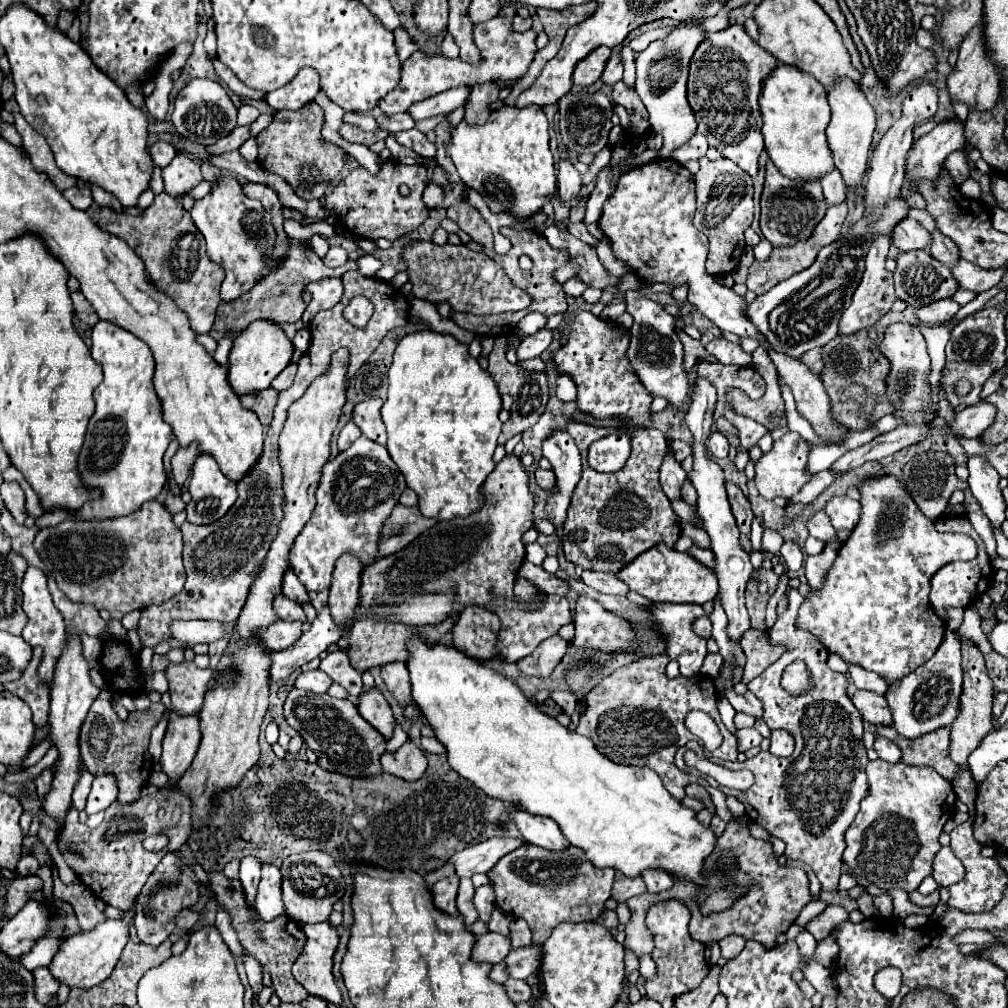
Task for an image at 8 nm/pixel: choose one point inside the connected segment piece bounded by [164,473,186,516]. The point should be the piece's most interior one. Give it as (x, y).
(174, 504)

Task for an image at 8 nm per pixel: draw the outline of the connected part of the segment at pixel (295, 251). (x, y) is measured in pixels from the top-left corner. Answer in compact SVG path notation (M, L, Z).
M289 239L288 252L286 252L286 260L282 260L282 264L278 264L278 268L270 274L266 274L250 292L242 294L238 300L230 300L230 302L222 302L218 306L216 312L216 322L214 328L208 332L214 340L220 340L222 336L226 336L228 332L240 334L250 322L258 320L258 318L268 318L274 320L278 324L284 322L296 322L302 318L302 312L306 308L306 304L302 302L302 292L304 288L314 282L320 280L324 276L342 276L346 272L344 266L340 268L326 268L322 264L322 260L316 256L316 252L301 241Z

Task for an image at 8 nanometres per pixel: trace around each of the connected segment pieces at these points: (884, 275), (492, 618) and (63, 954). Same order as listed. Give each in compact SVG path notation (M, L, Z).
M874 236L872 240L872 246L866 254L866 270L862 274L862 280L852 296L852 304L842 312L842 318L840 318L840 334L854 334L862 328L872 328L880 316L884 316L894 300L896 300L896 294L894 294L894 280L892 280L892 272L888 272L884 268L884 262L886 262L886 256L888 256L888 248L890 248L890 238L888 236Z
M482 606L464 608L458 622L452 628L452 648L488 660L496 656L494 644L500 630L500 618L494 612L486 612Z
M134 904L130 910L122 910L122 918L106 918L106 922L96 924L92 930L82 930L80 934L72 934L62 942L62 948L56 952L50 972L60 980L66 982L70 988L92 988L94 984L104 982L116 962L120 960L122 948L130 940L130 924L134 922Z

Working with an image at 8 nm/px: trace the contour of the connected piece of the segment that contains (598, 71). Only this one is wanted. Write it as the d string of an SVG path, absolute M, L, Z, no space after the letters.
M606 46L594 48L594 52L590 52L590 56L586 56L584 60L580 60L574 66L574 74L572 74L574 84L580 84L580 86L594 84L602 76L602 70L604 70L610 54L612 54L612 50Z

